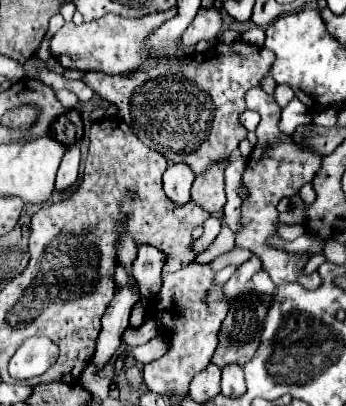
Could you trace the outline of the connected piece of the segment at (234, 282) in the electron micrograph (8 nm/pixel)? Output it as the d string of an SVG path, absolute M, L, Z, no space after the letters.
M252 257L252 259L248 259L248 261L242 263L242 265L238 267L238 271L236 271L236 273L228 279L228 283L224 285L224 293L226 293L226 297L232 299L232 297L240 295L242 289L246 287L246 283L250 283L252 275L258 273L258 271L260 271L260 259Z

